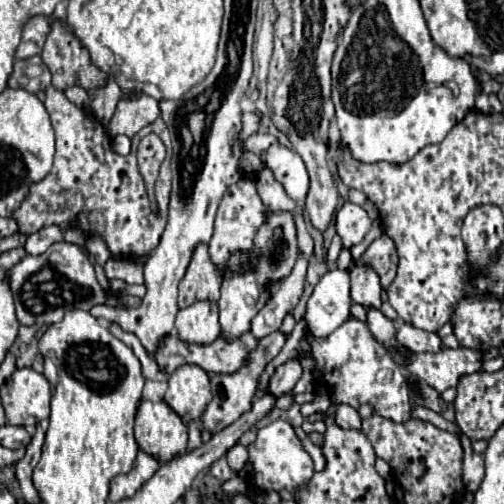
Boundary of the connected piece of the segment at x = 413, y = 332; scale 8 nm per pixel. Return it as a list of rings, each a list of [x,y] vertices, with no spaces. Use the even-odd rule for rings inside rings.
[[[401,323],[397,327],[397,341],[415,353],[423,353],[423,351],[435,353],[441,349],[441,339],[435,333],[417,329],[411,323]]]

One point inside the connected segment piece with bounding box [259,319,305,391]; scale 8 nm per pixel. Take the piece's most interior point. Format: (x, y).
(293, 346)

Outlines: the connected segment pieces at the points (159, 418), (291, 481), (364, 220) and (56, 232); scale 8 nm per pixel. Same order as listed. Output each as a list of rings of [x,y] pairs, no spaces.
[[[141,401],[135,417],[135,439],[143,453],[167,463],[187,451],[187,425],[165,401]]]
[[[277,419],[273,423],[261,427],[257,431],[255,443],[251,443],[247,449],[249,449],[249,461],[253,465],[253,479],[251,481],[261,491],[267,491],[267,489],[293,491],[301,483],[307,483],[313,475],[313,461],[311,461],[309,453],[301,447],[301,441],[295,435],[289,421]]]
[[[345,201],[335,217],[335,231],[341,237],[341,243],[345,249],[351,249],[353,245],[359,245],[367,231],[371,229],[371,219],[367,211],[351,201]]]
[[[51,227],[53,231],[39,231],[27,237],[25,241],[25,251],[29,251],[29,255],[43,255],[55,241],[61,241],[63,233],[59,227]]]

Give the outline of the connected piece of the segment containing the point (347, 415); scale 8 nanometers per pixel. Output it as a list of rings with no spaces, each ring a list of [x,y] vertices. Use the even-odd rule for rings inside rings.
[[[337,405],[335,421],[345,429],[361,429],[361,417],[351,405]]]

